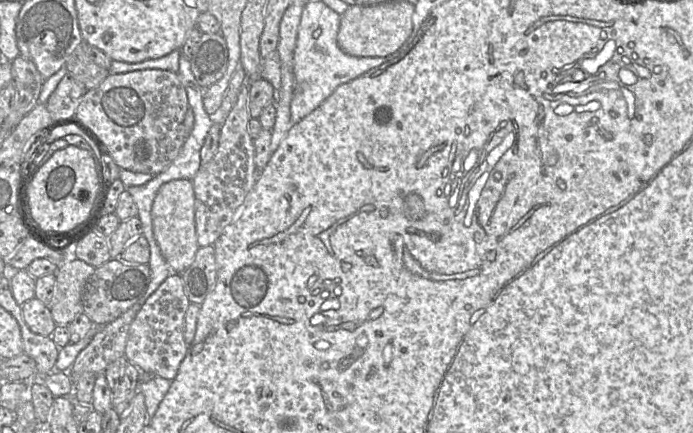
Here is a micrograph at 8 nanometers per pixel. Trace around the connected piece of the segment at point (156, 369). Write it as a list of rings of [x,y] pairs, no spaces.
[[[170,273],[145,301],[131,323],[125,349],[125,359],[143,375],[173,380],[188,351],[185,341],[185,315],[190,305],[181,274]]]

